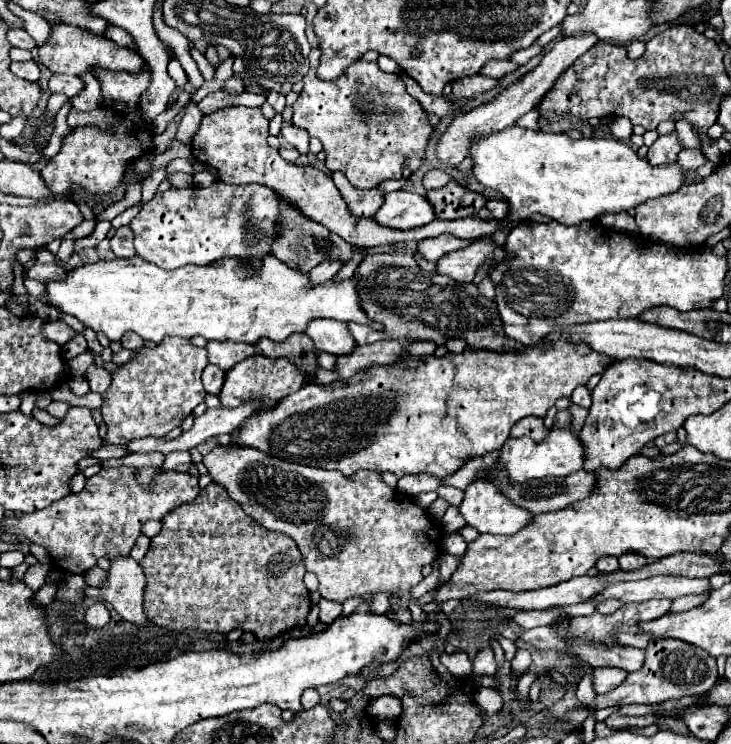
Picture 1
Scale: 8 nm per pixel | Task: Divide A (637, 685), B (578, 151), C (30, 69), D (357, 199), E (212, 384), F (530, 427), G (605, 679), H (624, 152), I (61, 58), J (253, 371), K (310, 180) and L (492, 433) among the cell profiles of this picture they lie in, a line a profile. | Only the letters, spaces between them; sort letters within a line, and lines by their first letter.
A
B H
C
D
E
F
G
I
J
K
L

